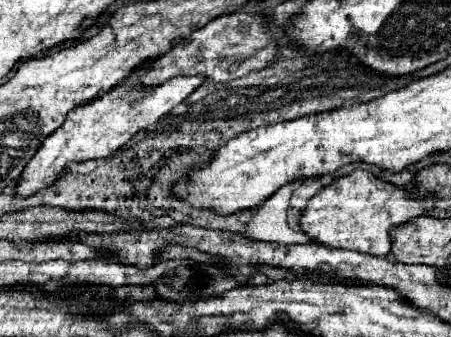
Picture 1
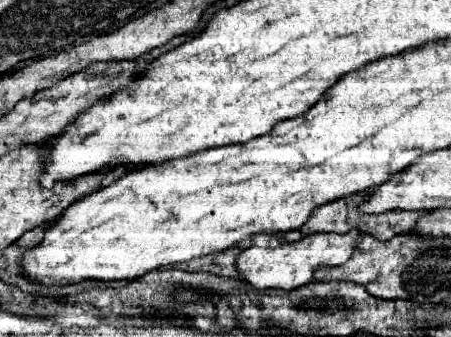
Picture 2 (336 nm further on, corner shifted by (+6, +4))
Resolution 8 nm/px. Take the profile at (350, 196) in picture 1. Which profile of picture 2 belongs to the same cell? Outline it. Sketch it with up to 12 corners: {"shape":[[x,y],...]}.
{"shape":[[258,234],[236,270],[256,290],[294,290],[342,266],[360,234],[288,244]]}

